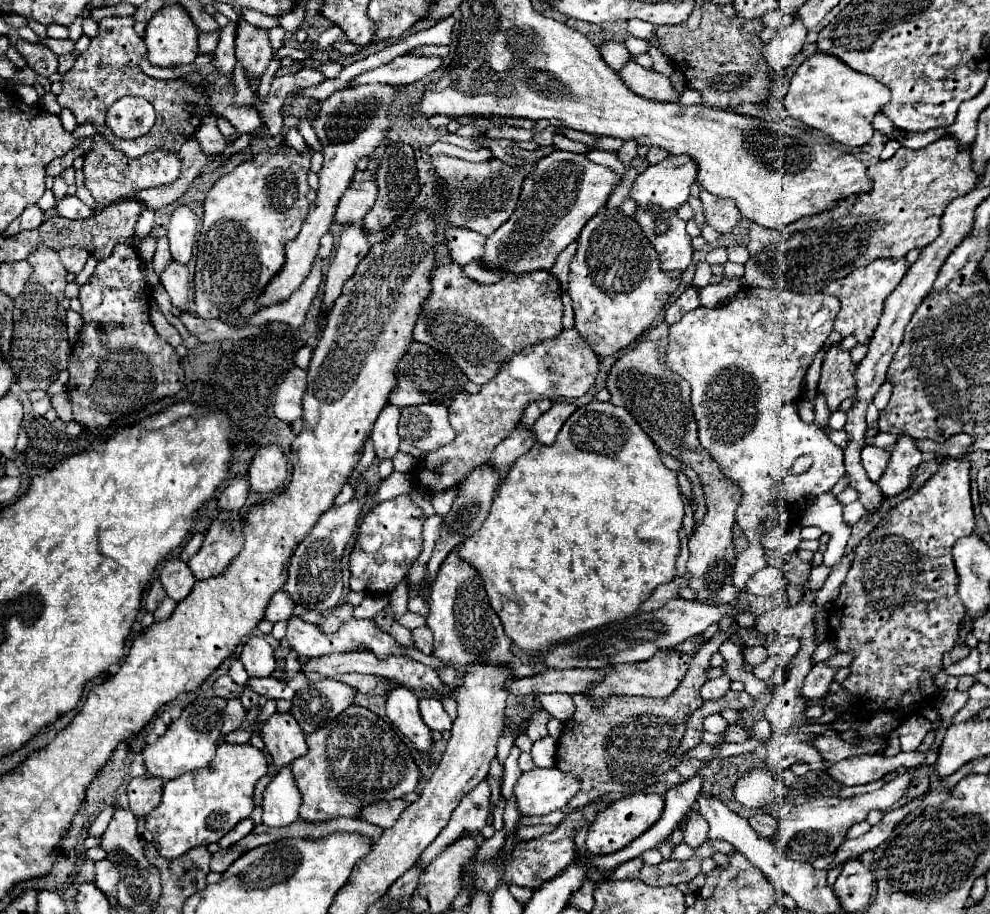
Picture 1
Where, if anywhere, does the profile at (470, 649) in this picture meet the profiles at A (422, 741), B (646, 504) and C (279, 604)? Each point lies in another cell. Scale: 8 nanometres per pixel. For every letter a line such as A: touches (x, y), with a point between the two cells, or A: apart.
A: apart
B: touches (486, 595)
C: apart

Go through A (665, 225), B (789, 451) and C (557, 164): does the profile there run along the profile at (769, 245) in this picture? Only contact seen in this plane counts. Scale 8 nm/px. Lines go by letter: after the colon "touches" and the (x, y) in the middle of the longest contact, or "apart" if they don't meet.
A: apart
B: touches (783, 289)
C: apart

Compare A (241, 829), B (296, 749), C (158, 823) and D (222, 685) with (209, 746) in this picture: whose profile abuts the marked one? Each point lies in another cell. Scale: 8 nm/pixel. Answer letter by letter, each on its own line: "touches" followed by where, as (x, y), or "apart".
A: apart
B: apart
C: touches (197, 768)
D: touches (217, 696)

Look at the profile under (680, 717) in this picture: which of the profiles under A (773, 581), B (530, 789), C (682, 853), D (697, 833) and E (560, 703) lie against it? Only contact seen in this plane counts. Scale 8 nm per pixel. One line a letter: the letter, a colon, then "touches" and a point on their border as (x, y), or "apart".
A: apart
B: touches (573, 777)
C: apart
D: apart
E: touches (574, 711)

